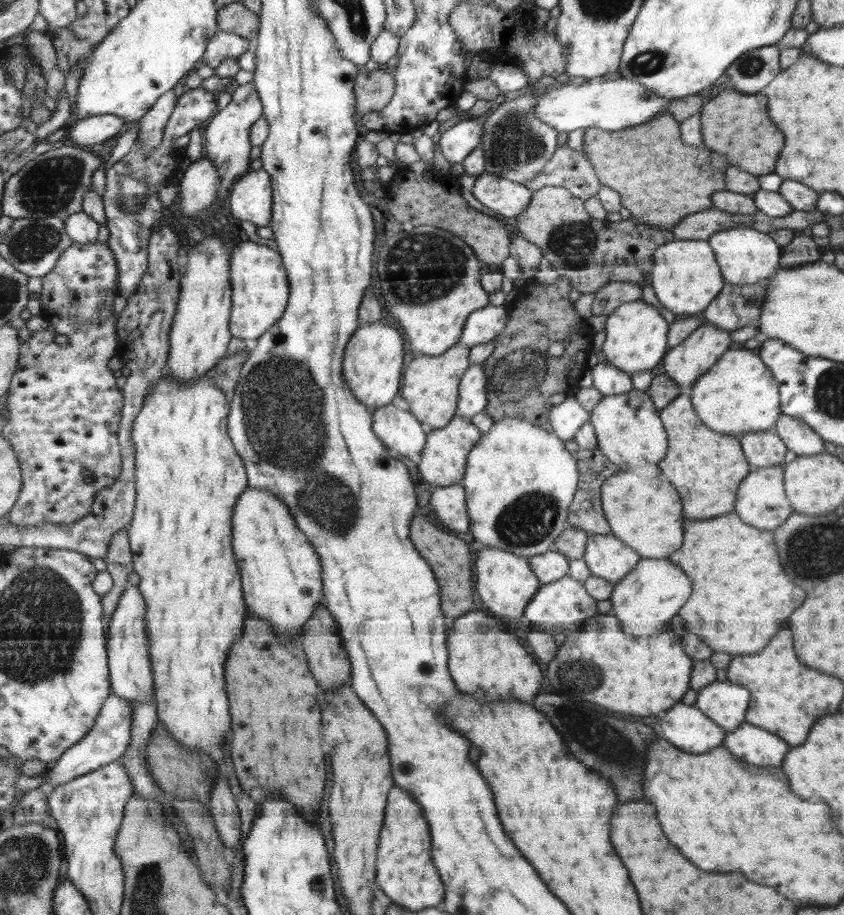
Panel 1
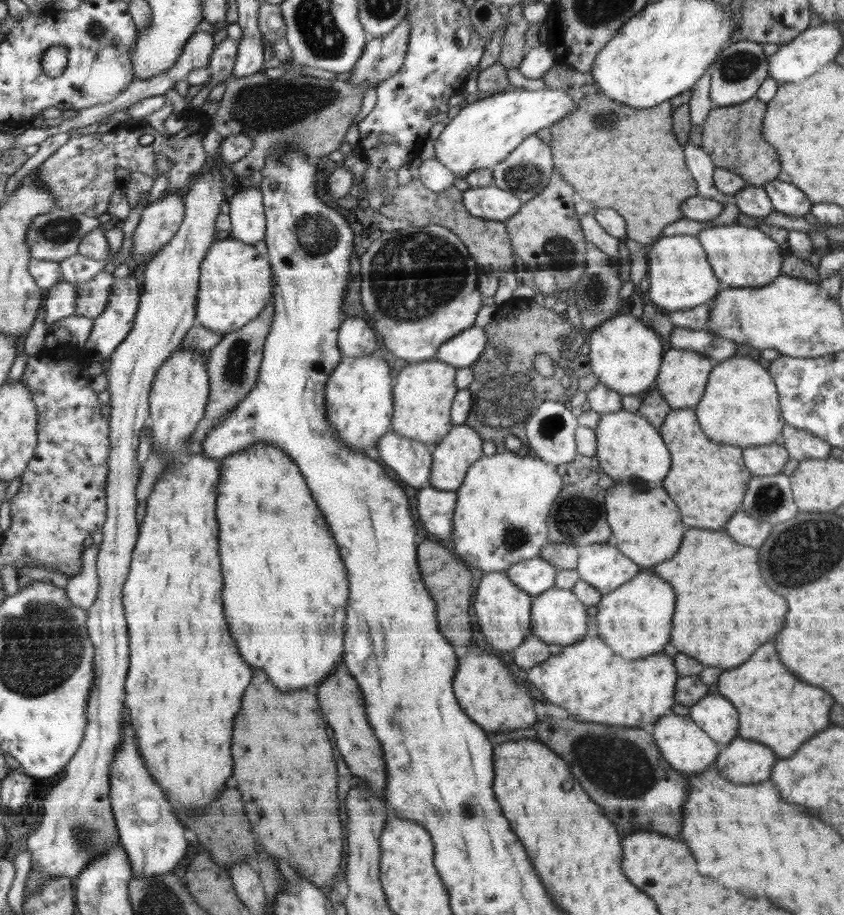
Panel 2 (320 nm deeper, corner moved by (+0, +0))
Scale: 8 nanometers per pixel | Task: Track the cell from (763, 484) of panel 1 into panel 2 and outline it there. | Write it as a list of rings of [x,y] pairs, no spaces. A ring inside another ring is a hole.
[[[738,510],[730,517],[724,529],[734,542],[742,544],[742,546],[758,548],[768,538],[773,527],[772,524],[758,522],[756,518]]]

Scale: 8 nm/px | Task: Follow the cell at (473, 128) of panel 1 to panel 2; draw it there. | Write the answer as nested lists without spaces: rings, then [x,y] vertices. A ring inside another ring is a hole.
[[[516,88],[512,91],[482,95],[474,103],[455,110],[449,119],[443,122],[444,130],[434,137],[435,158],[462,179],[473,170],[492,170],[527,136],[559,123],[561,118],[574,109],[573,100],[562,89],[545,88],[531,91]]]

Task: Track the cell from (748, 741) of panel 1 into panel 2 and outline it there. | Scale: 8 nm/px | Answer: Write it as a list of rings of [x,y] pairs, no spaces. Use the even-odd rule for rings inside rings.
[[[736,737],[721,747],[714,763],[720,776],[740,785],[768,780],[768,770],[772,770],[775,762],[774,751],[768,746]]]

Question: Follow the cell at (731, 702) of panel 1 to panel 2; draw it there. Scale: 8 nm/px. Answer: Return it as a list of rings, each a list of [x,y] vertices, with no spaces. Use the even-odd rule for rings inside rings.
[[[708,694],[689,707],[689,717],[721,747],[738,737],[739,714],[726,697]]]

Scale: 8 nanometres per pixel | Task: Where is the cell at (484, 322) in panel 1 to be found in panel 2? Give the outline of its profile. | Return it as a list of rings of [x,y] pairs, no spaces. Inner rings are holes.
[[[472,326],[439,346],[434,358],[457,369],[473,365],[486,348],[485,329]]]

